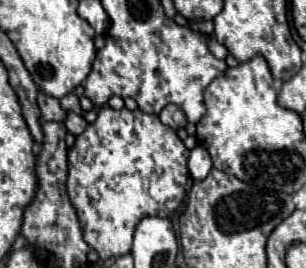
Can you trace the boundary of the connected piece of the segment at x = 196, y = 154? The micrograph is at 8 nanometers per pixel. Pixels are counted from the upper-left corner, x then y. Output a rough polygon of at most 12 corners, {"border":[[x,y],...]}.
{"border":[[200,145],[190,151],[192,179],[204,179],[212,169],[208,151]]}

